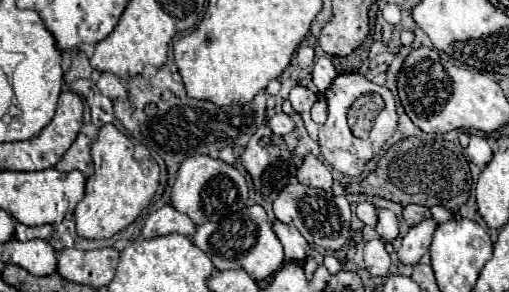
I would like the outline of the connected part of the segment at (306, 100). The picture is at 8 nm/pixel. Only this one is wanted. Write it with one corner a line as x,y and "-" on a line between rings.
295,86
291,90
291,94
289,94
289,102
293,104
293,110
295,112
307,112
307,110
311,110
315,98
317,98
317,94
311,92
305,86

